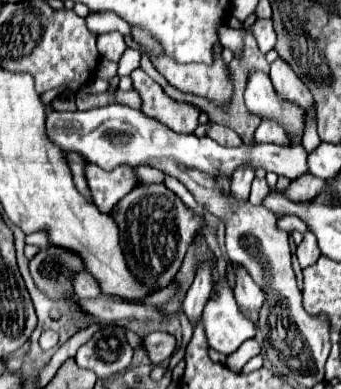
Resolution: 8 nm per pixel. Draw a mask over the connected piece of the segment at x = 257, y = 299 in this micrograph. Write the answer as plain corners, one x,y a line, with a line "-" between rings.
229,262
229,268
235,274
235,300
237,300
237,306
243,312
257,310
263,304
265,294
259,290
259,286
253,282
253,278
249,276
249,272
243,266
239,266
235,262

